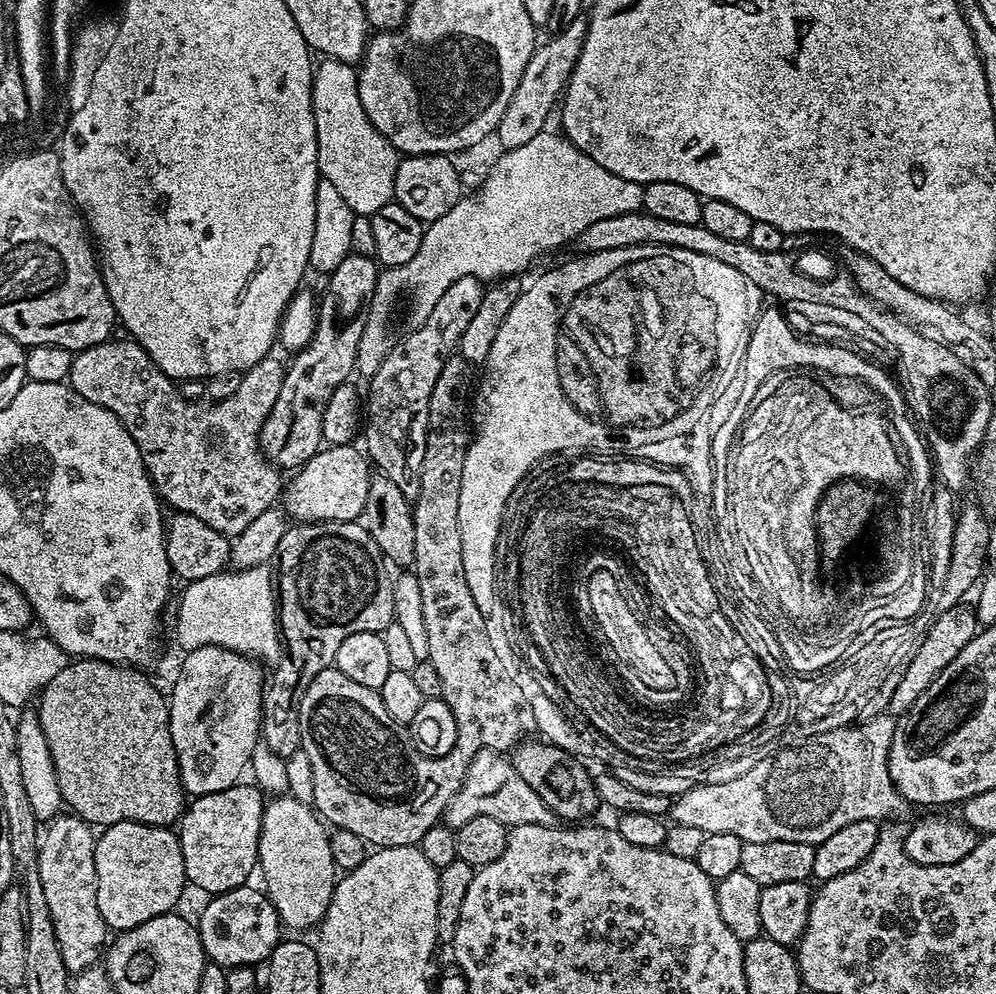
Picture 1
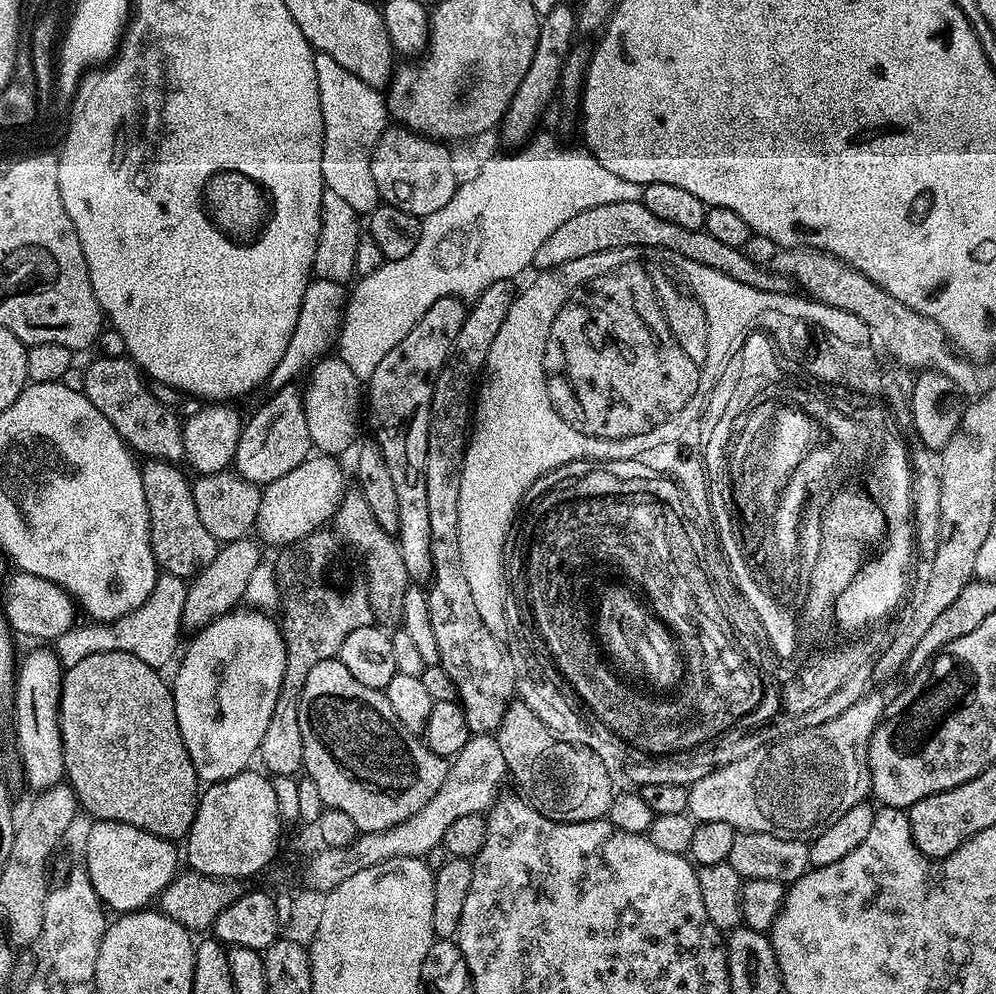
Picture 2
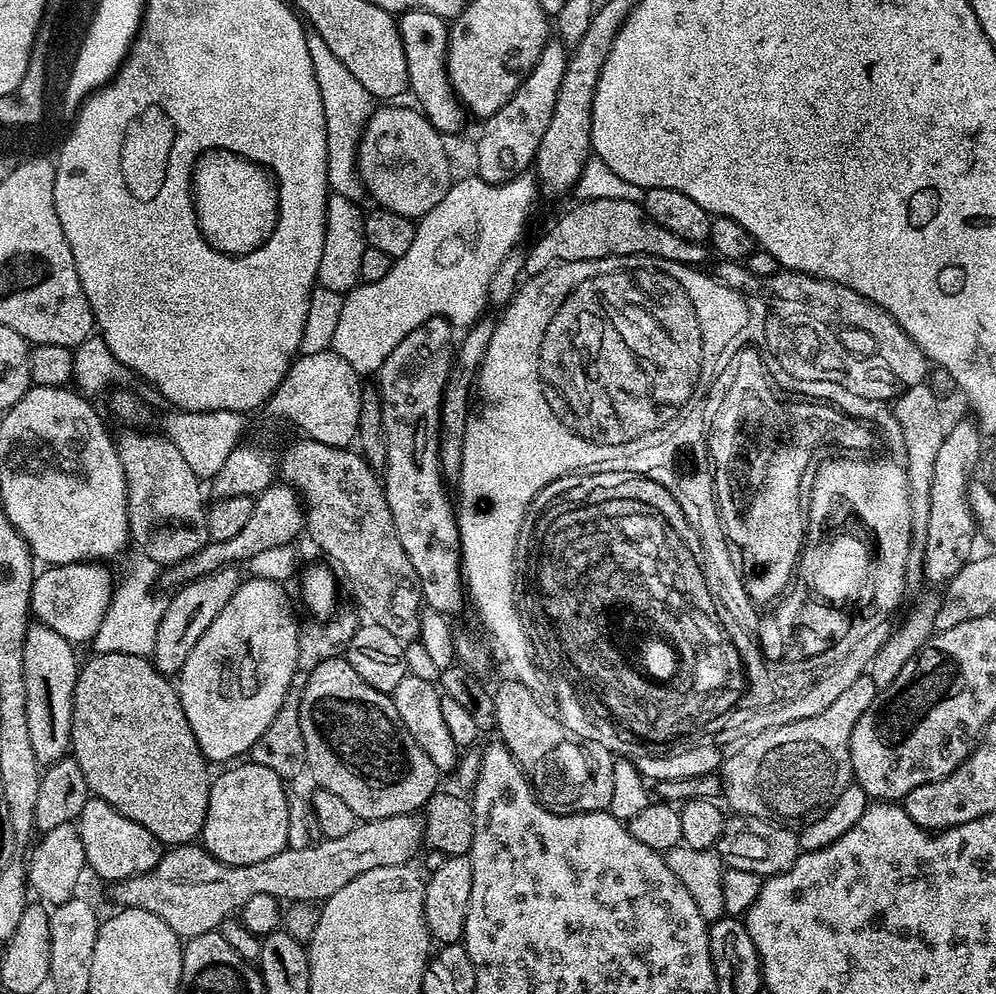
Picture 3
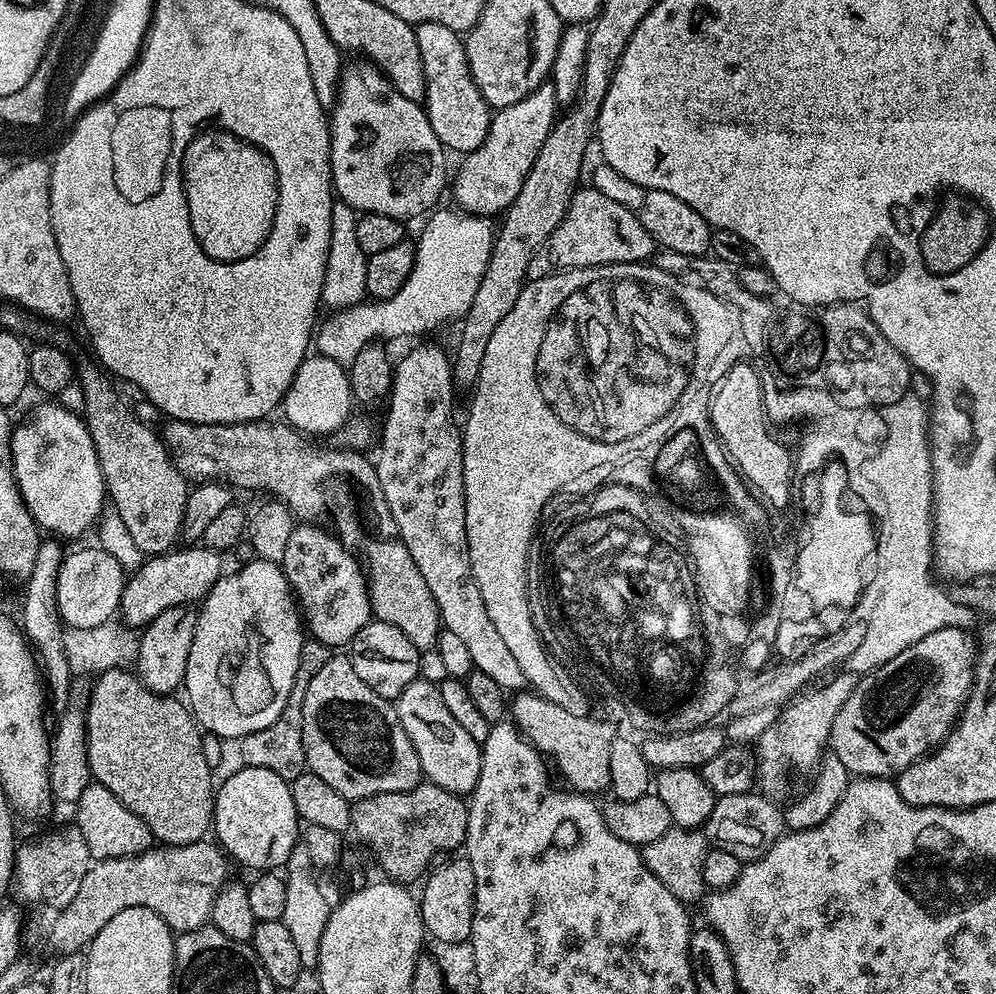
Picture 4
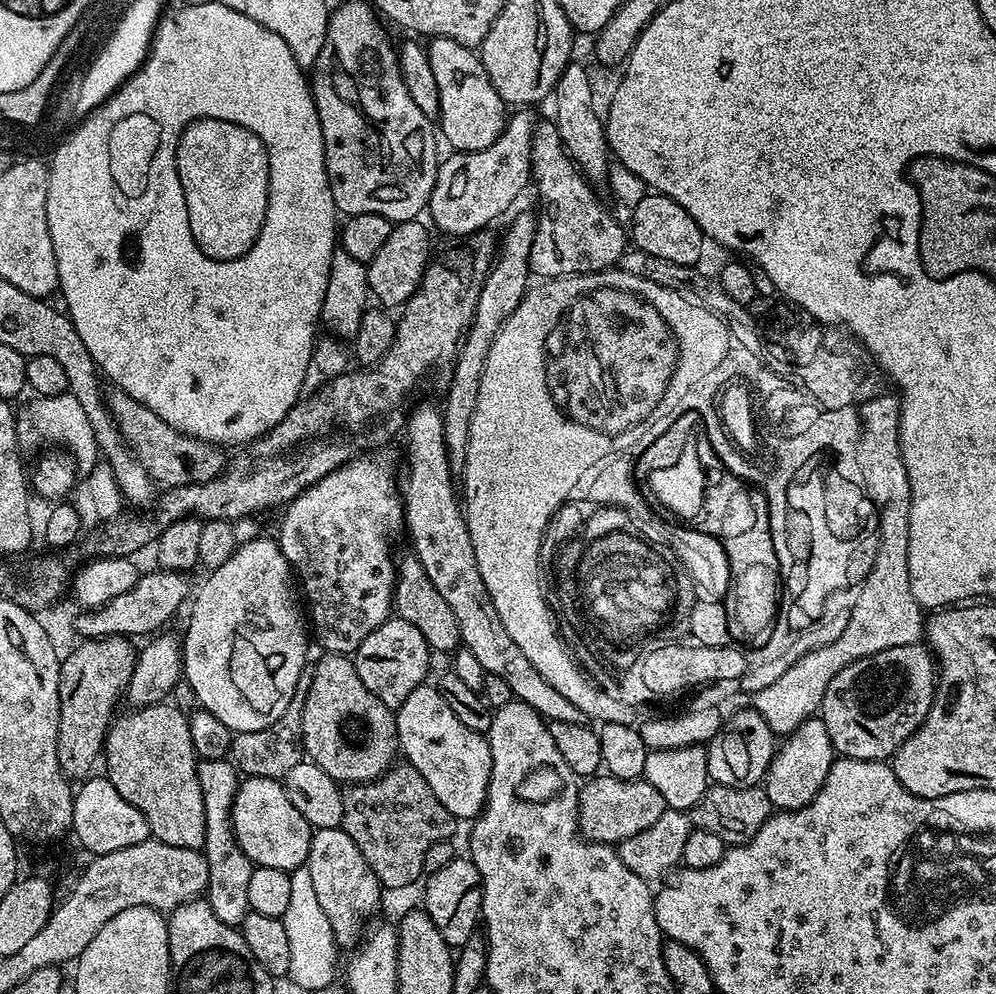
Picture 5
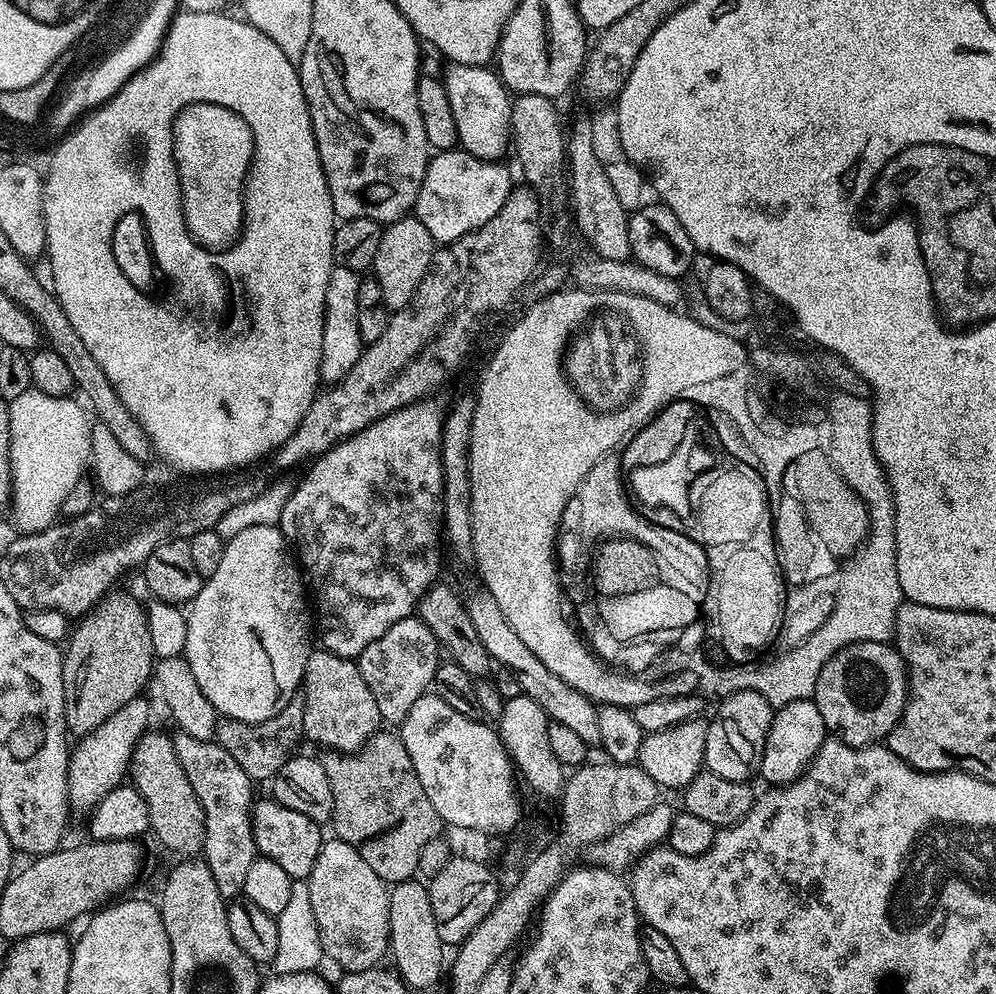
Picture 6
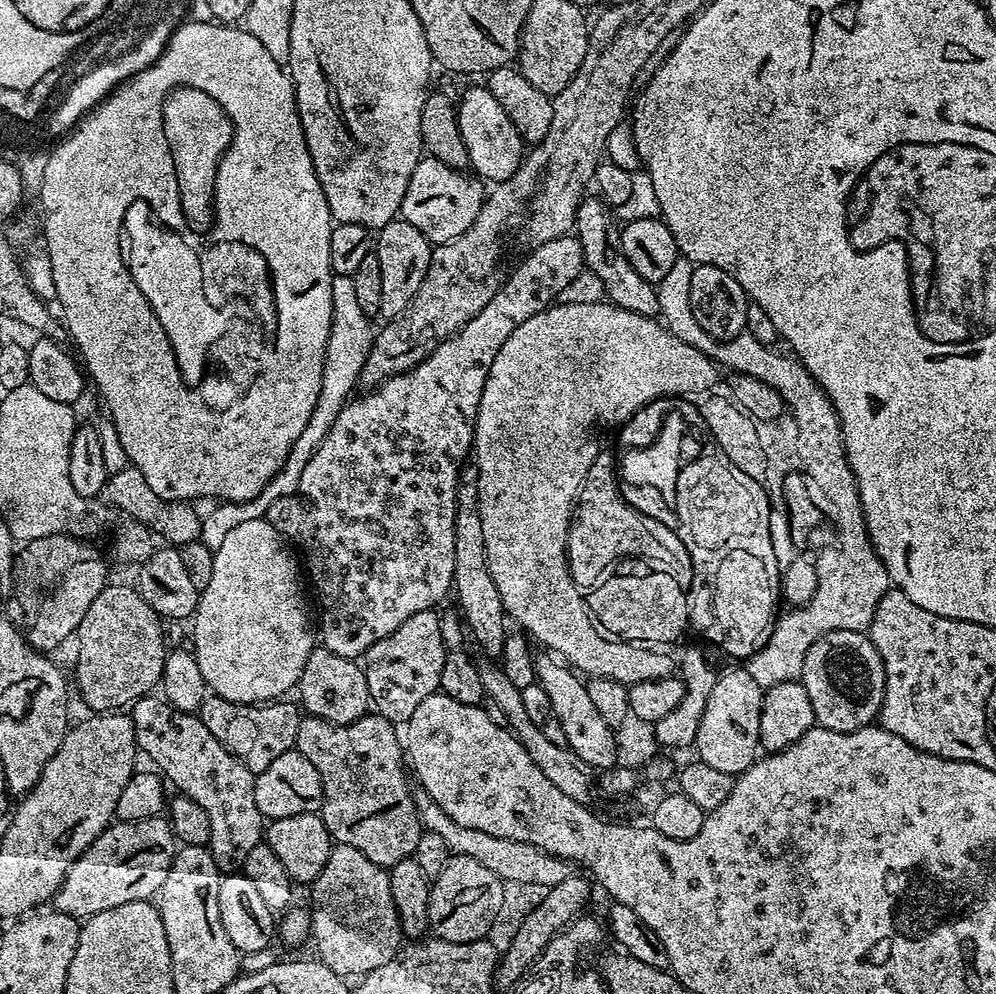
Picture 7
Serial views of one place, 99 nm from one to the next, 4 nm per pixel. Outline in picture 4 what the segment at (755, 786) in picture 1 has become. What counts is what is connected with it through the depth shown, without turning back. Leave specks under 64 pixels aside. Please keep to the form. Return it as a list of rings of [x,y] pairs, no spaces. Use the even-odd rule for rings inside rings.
[[[841,670],[833,680],[826,681],[821,688],[797,695],[783,709],[785,712],[781,711],[775,722],[756,739],[754,742],[754,776],[758,781],[759,791],[763,795],[776,802],[787,801],[792,787],[803,776],[815,777],[816,769],[820,767],[820,762],[824,759],[826,749],[830,744],[834,718],[846,702],[846,698],[850,698],[856,682],[857,677],[853,673]],[[803,744],[808,747],[805,752],[800,749]]]

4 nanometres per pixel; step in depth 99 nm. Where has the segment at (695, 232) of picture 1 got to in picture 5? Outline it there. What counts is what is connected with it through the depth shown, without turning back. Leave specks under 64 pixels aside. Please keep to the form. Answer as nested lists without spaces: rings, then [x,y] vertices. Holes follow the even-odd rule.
[[[541,119],[532,132],[531,183],[536,184],[536,192],[544,203],[544,213],[539,213],[534,246],[530,246],[528,267],[531,275],[544,280],[559,280],[561,276],[585,276],[587,272],[607,272],[615,269],[620,262],[620,256],[629,247],[630,240],[626,235],[626,228],[619,224],[608,213],[608,208],[596,197],[593,185],[584,179],[584,173],[577,168],[562,138],[558,134],[555,123],[551,119]]]

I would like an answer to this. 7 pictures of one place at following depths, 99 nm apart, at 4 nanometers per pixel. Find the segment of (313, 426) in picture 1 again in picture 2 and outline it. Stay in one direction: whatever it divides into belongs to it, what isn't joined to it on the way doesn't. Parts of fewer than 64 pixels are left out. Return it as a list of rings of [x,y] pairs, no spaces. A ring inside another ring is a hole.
[[[295,383],[273,391],[269,400],[253,414],[247,417],[246,423],[238,438],[234,471],[246,482],[263,486],[282,478],[282,474],[290,474],[294,466],[307,460],[313,451],[310,438],[309,423],[306,420],[303,395],[297,390]]]

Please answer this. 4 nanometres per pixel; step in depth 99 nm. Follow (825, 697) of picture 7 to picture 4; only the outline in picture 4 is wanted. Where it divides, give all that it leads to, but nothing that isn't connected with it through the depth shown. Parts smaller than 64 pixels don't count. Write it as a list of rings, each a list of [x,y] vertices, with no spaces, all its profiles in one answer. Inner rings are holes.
[[[943,628],[934,634],[926,634],[926,638],[922,638],[922,642],[914,642],[914,646],[910,646],[906,650],[902,650],[902,654],[898,654],[898,658],[890,658],[890,662],[886,662],[882,666],[878,666],[878,670],[861,675],[857,679],[854,690],[850,694],[850,698],[846,698],[846,702],[838,710],[838,714],[832,723],[832,735],[830,737],[830,752],[838,758],[838,762],[842,762],[842,766],[846,766],[846,770],[853,777],[867,778],[869,776],[878,776],[881,778],[895,778],[904,772],[921,756],[928,755],[930,749],[935,750],[943,744],[948,733],[956,726],[957,720],[960,718],[961,712],[964,710],[965,704],[968,702],[969,695],[974,683],[974,673],[976,670],[976,662],[978,659],[978,648],[968,637],[969,633],[963,628]]]

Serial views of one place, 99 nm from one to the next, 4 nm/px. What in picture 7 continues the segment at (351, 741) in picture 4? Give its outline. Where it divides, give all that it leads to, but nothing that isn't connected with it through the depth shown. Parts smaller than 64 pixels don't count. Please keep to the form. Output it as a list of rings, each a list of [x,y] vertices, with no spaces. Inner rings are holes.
[[[322,646],[313,648],[310,658],[306,658],[306,666],[302,666],[300,675],[299,692],[303,711],[326,722],[349,724],[365,716],[370,708],[363,667],[356,660],[342,658],[342,654],[334,654]]]

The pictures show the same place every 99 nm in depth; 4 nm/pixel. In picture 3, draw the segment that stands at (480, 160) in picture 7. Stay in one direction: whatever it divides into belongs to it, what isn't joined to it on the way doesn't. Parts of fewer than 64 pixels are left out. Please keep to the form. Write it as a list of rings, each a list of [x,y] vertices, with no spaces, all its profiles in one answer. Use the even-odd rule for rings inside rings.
[[[410,10],[399,13],[398,23],[402,34],[402,50],[406,50],[406,70],[408,71],[408,86],[411,95],[416,95],[415,103],[424,117],[432,123],[441,134],[456,132],[464,124],[466,109],[456,96],[448,77],[448,29],[449,21],[438,18],[438,14],[430,14],[426,10]]]

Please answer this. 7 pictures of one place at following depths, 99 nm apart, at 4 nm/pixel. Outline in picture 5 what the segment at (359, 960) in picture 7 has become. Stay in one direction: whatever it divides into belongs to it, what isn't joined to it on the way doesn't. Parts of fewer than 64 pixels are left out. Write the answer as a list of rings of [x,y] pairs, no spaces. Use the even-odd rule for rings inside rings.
[[[341,827],[313,831],[306,867],[312,877],[316,897],[330,922],[337,945],[342,948],[353,947],[367,925],[366,920],[380,902],[380,892],[382,893],[380,880],[370,870],[369,863],[363,858],[358,846],[354,845],[354,840]]]

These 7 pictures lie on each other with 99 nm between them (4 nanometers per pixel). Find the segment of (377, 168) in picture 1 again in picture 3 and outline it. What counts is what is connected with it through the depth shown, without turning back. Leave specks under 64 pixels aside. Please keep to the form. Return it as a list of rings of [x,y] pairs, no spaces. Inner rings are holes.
[[[306,31],[306,46],[310,46],[310,62],[314,62],[314,78],[318,78],[318,94],[322,94],[322,110],[326,114],[326,178],[335,195],[357,202],[365,199],[364,185],[360,183],[360,171],[356,169],[356,151],[364,133],[364,127],[374,111],[374,97],[367,92],[338,62],[330,46],[322,42],[317,32]]]

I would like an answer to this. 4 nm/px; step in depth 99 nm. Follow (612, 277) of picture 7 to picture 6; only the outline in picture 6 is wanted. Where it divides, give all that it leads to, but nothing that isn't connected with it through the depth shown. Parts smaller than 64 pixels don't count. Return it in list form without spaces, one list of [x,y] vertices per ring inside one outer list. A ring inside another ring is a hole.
[[[576,120],[566,132],[566,172],[570,177],[570,200],[576,214],[576,224],[586,239],[592,240],[593,253],[611,260],[631,257],[629,212],[618,202],[610,178],[606,178],[606,164],[596,153],[596,136],[588,120]]]

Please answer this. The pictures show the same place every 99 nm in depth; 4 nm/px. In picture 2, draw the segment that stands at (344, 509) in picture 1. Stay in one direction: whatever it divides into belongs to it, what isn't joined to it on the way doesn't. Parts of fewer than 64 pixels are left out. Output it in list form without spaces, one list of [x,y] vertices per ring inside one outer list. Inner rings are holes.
[[[312,454],[307,460],[294,466],[290,474],[282,474],[282,478],[263,485],[255,535],[265,545],[287,546],[306,538],[311,532],[321,531],[327,525],[324,523],[327,520],[329,523],[335,517],[344,500],[346,485],[339,462],[339,459],[331,455]]]

